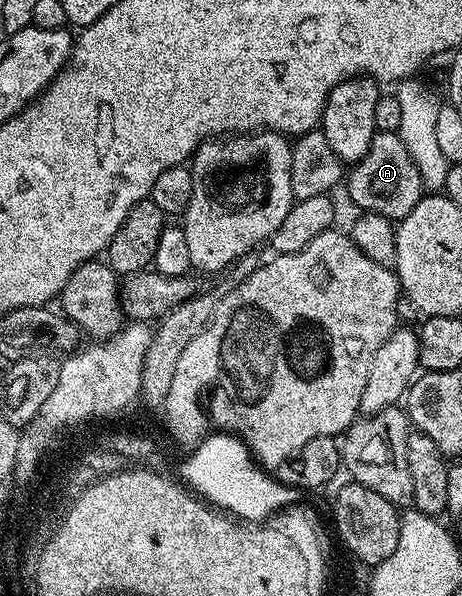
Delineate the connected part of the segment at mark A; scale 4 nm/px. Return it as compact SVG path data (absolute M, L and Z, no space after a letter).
M376 132L375 137L369 143L369 151L357 162L350 166L345 177L347 193L357 210L363 213L376 213L387 217L392 223L403 220L413 207L425 196L425 186L417 171L417 165L413 163L413 155L405 151L405 143L396 133Z

